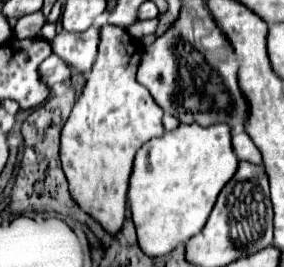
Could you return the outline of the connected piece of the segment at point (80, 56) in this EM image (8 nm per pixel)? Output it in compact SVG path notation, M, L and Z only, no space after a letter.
M92 25L88 31L78 33L78 35L62 31L54 37L52 49L72 69L78 69L80 73L86 73L92 67L94 55L98 51L98 39L100 39L100 27L98 25Z

